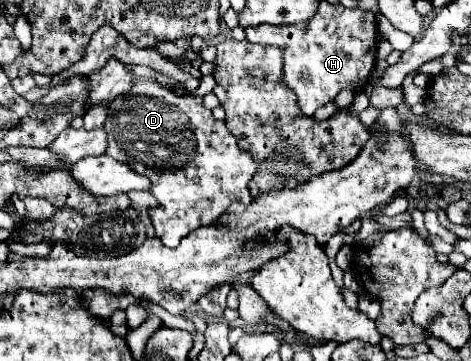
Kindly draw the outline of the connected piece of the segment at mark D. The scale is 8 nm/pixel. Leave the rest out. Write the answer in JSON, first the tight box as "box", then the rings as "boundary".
{"box":[103,80,257,248],"boundary":[[[137,80],[127,94],[119,94],[119,98],[109,104],[103,130],[109,142],[105,154],[127,162],[131,170],[149,178],[151,194],[159,202],[159,206],[151,208],[149,216],[153,220],[157,238],[169,248],[175,248],[183,236],[191,234],[199,226],[215,224],[215,220],[227,212],[231,202],[249,202],[247,184],[251,174],[255,174],[257,164],[251,154],[239,150],[237,138],[225,128],[225,122],[213,118],[211,110],[203,106],[201,96],[177,96],[173,90],[161,86],[155,80]]]}

